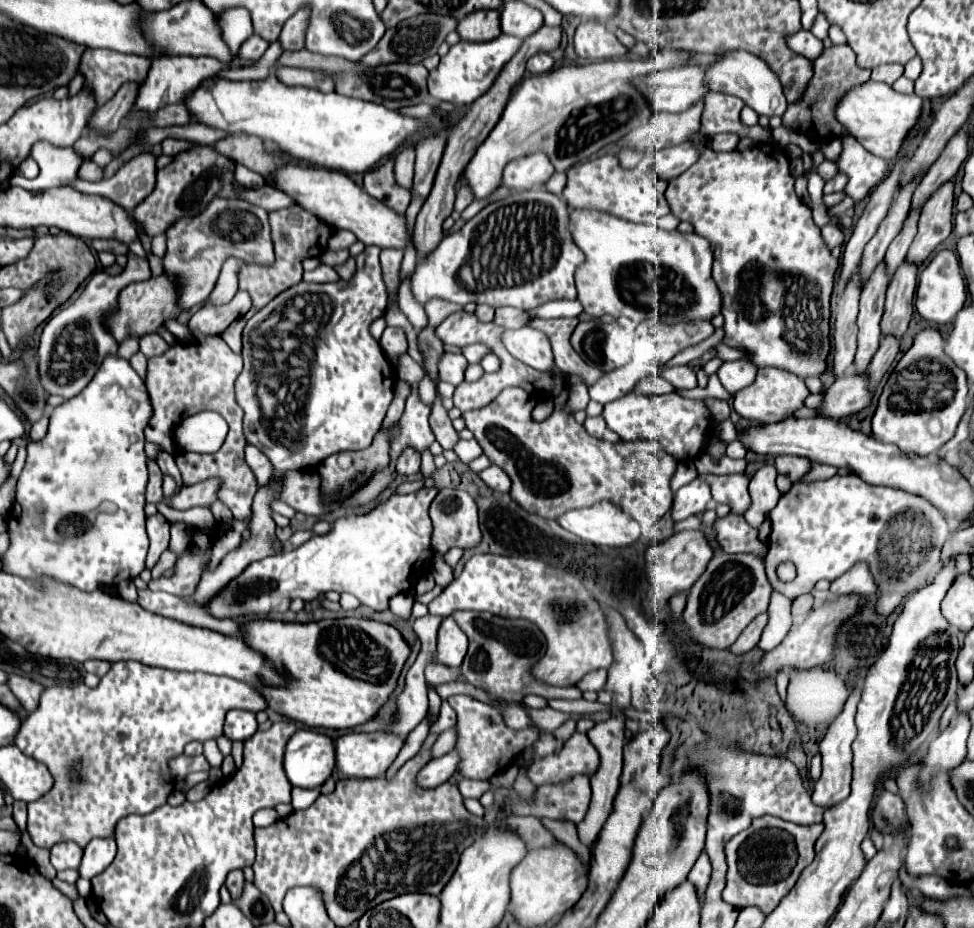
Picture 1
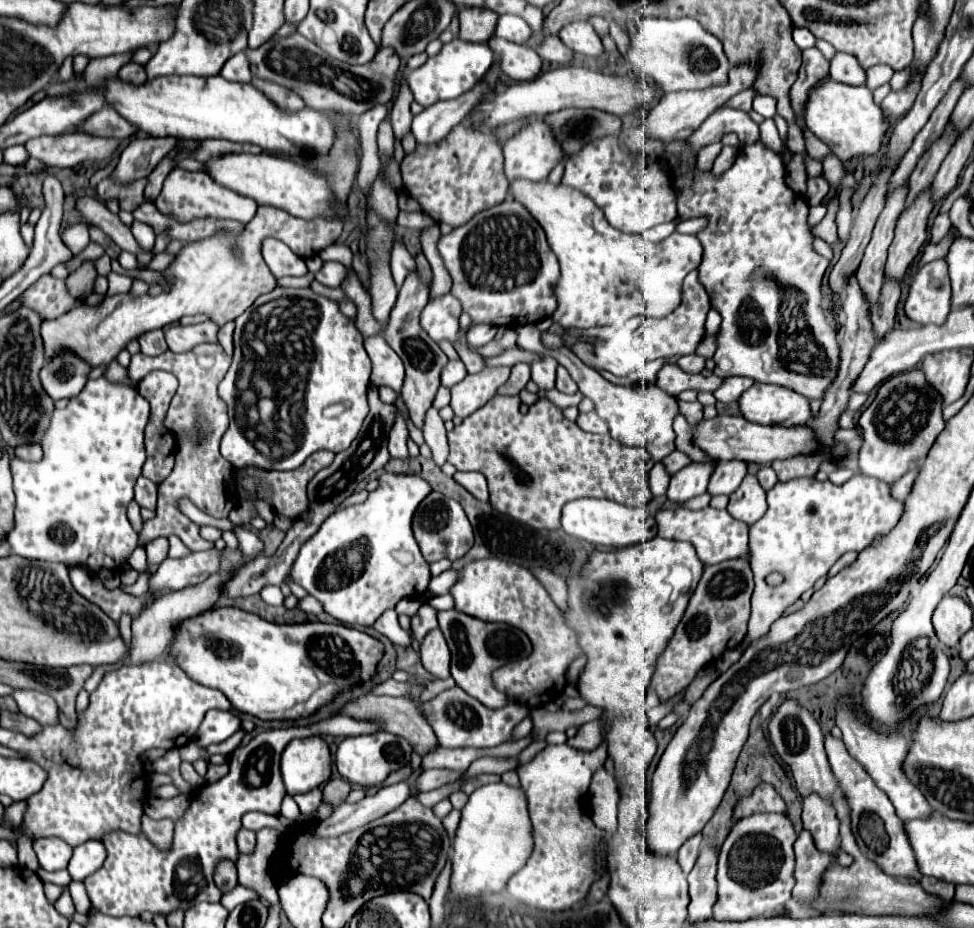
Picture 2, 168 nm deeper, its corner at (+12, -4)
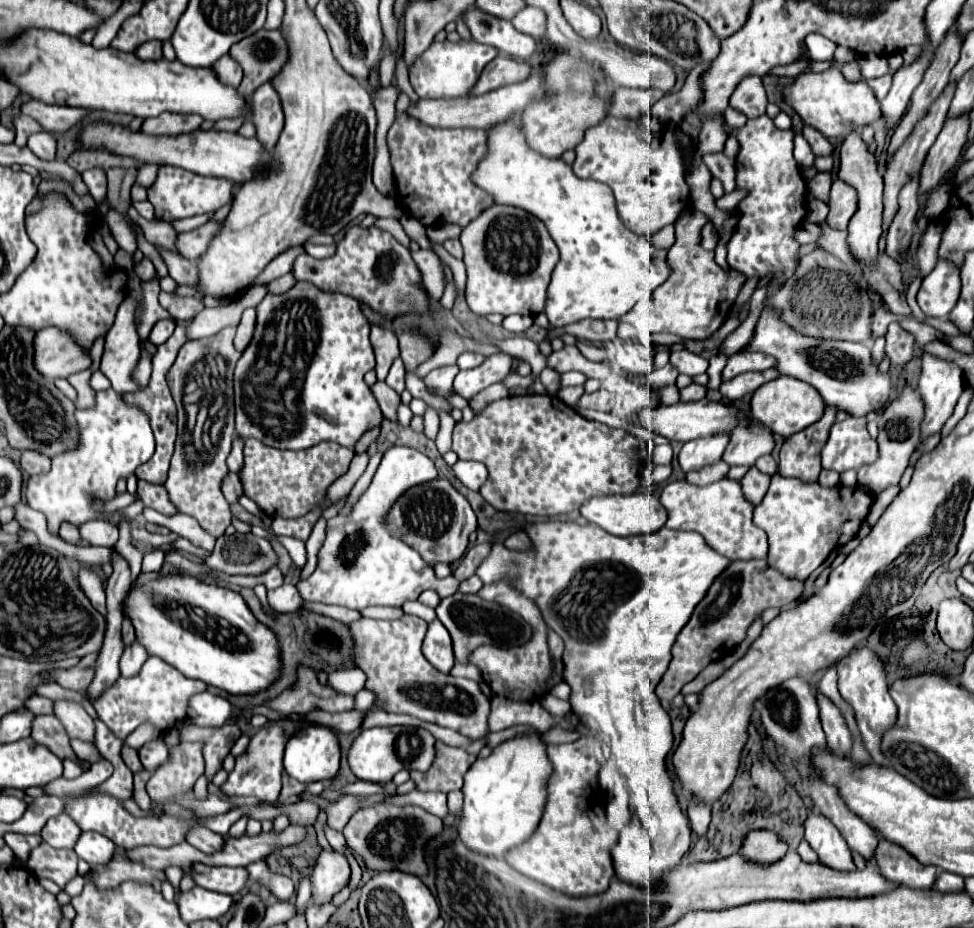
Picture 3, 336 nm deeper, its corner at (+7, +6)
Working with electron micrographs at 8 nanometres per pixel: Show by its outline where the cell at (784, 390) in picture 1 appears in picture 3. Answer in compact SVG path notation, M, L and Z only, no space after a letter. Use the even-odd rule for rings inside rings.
M781 375L775 381L765 383L761 389L757 389L753 393L753 399L751 399L753 419L767 425L773 433L777 433L785 439L791 437L793 433L799 433L801 429L817 423L821 419L823 411L825 411L825 403L821 401L821 395L817 393L817 389L813 389L811 385L805 385L803 381L797 381L793 377L785 377L785 375Z

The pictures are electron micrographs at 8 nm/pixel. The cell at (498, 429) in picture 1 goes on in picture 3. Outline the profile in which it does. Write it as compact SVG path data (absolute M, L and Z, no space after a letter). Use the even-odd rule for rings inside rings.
M509 395L493 401L475 415L473 421L461 421L455 425L451 449L459 455L459 459L481 461L487 467L487 481L479 489L487 503L499 511L517 511L523 515L557 517L577 511L589 497L635 493L643 471L639 437L633 437L623 429L589 421L555 395Z

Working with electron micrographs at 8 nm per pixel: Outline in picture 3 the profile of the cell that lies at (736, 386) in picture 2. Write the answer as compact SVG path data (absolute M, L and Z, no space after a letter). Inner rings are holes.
M765 369L765 371L749 371L749 373L741 373L729 381L723 381L719 391L723 397L727 399L741 399L747 393L753 393L755 389L759 389L761 385L777 379L781 373L777 373L777 369Z

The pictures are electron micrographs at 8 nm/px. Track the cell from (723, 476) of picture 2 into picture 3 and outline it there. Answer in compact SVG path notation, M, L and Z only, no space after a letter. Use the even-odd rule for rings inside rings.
M741 417L741 427L733 429L731 441L723 453L729 465L755 465L761 455L769 455L775 447L773 433L755 421L753 427L745 427L745 417Z

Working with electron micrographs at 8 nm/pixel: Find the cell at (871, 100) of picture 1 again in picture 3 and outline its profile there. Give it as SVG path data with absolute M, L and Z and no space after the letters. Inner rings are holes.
M831 67L823 73L801 73L789 85L781 87L783 101L801 117L805 125L811 125L827 139L841 139L853 129L875 123L881 117L879 101L865 81L847 83L843 73L837 67Z

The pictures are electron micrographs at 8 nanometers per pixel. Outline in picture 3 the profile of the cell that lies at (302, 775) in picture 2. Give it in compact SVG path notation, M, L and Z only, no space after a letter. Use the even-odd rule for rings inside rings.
M313 725L307 729L301 729L299 733L295 733L285 747L285 757L283 757L283 767L285 771L301 781L301 783L311 783L311 781L325 781L331 779L337 771L339 771L339 739L337 735L323 725Z

